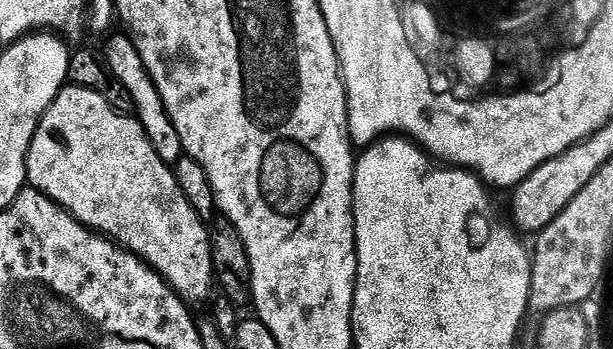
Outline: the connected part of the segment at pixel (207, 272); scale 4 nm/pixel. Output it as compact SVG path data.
M65 85L40 117L28 149L26 168L27 185L31 189L54 200L62 209L69 210L83 226L132 251L147 266L157 270L179 298L195 304L213 297L209 227L205 219L199 218L194 208L190 208L190 200L186 200L186 196L182 196L182 188L178 188L175 169L164 162L158 152L154 152L142 124L135 117L115 110L109 102L102 100L102 96L98 96L98 92L90 92L90 88Z

